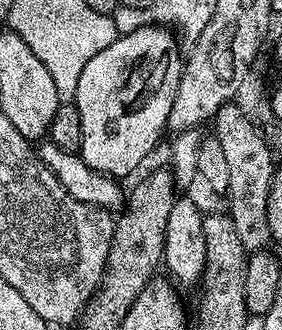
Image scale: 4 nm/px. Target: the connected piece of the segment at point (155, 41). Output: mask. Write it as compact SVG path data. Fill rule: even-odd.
M166 26L137 28L121 33L112 46L100 50L100 54L96 54L96 58L90 59L88 66L84 66L72 102L80 110L80 127L84 130L80 155L92 170L123 178L129 172L136 171L153 154L162 132L167 131L168 114L176 98L178 77L184 63L183 57L178 57L179 41L176 36L174 41L173 35L175 33Z

